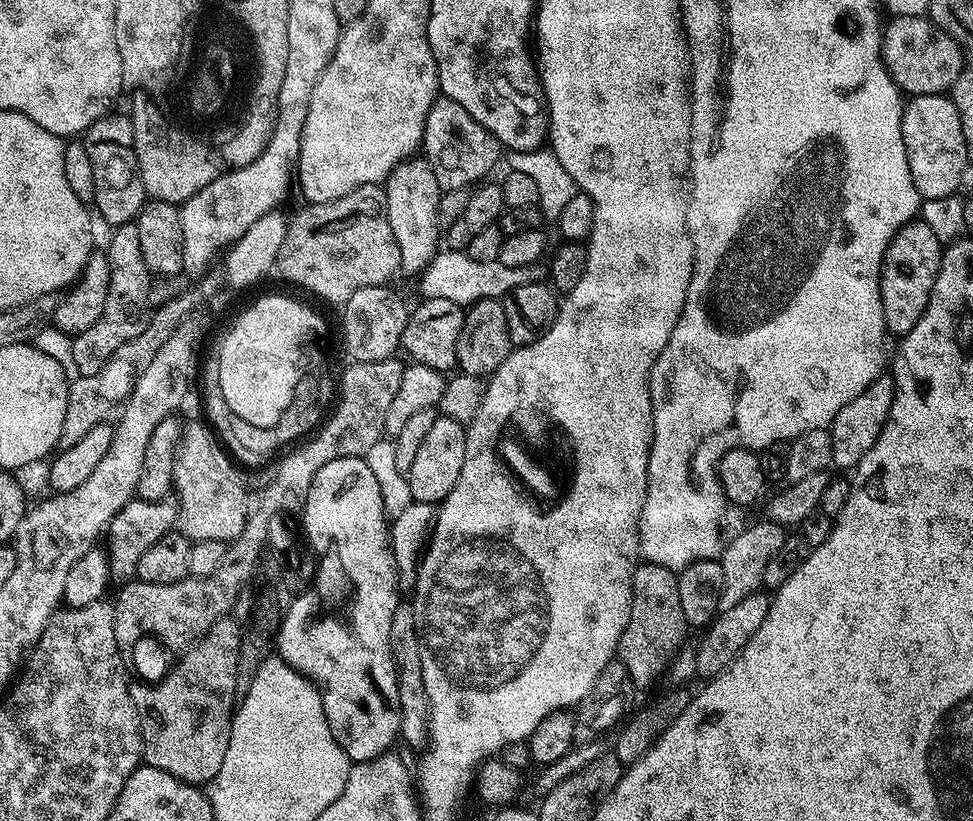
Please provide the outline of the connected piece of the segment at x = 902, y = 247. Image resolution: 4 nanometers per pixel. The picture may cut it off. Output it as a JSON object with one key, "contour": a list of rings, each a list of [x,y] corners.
{"contour":[[[913,218],[901,226],[888,243],[884,265],[880,268],[880,297],[884,327],[899,338],[914,330],[914,322],[922,318],[926,302],[934,290],[934,278],[940,269],[942,243],[921,218]]]}

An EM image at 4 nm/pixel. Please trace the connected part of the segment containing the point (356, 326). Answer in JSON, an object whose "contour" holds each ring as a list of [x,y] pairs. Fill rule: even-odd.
{"contour":[[[379,284],[378,286],[366,286],[350,298],[342,306],[344,317],[340,320],[340,328],[344,331],[344,348],[352,355],[353,361],[365,364],[366,362],[378,362],[387,360],[397,355],[400,348],[400,339],[406,330],[406,322],[410,311],[409,305],[404,305],[404,300],[396,292],[391,292],[391,287]]]}

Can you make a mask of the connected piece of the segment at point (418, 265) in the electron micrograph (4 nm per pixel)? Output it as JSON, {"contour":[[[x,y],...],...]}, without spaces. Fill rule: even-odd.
{"contour":[[[409,158],[404,160],[388,175],[382,185],[384,205],[390,218],[390,230],[398,242],[400,272],[403,275],[419,277],[431,262],[442,244],[442,224],[440,228],[440,196],[442,189],[434,178],[434,170],[427,159]]]}

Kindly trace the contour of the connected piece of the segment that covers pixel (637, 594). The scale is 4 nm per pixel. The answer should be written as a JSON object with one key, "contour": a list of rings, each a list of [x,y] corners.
{"contour":[[[647,562],[637,563],[632,571],[632,605],[626,630],[622,630],[618,659],[626,666],[629,681],[640,688],[648,688],[660,675],[669,671],[678,653],[685,647],[684,635],[690,625],[682,614],[678,599],[677,573],[666,566]]]}

